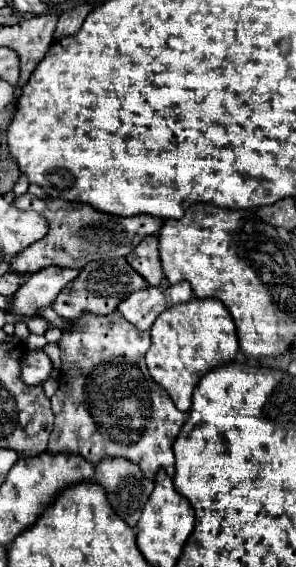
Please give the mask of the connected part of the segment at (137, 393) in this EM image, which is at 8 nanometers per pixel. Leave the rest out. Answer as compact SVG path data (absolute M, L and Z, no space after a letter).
M112 312L108 316L82 314L80 320L74 322L74 328L62 334L62 374L58 392L52 396L56 422L52 430L52 440L48 442L48 452L78 452L92 464L98 464L104 454L124 456L136 462L144 476L150 480L154 480L160 468L164 468L171 478L174 476L175 457L172 454L172 444L188 416L180 412L168 392L152 380L144 360L150 344L150 334L136 330L132 324L126 322L120 312Z

